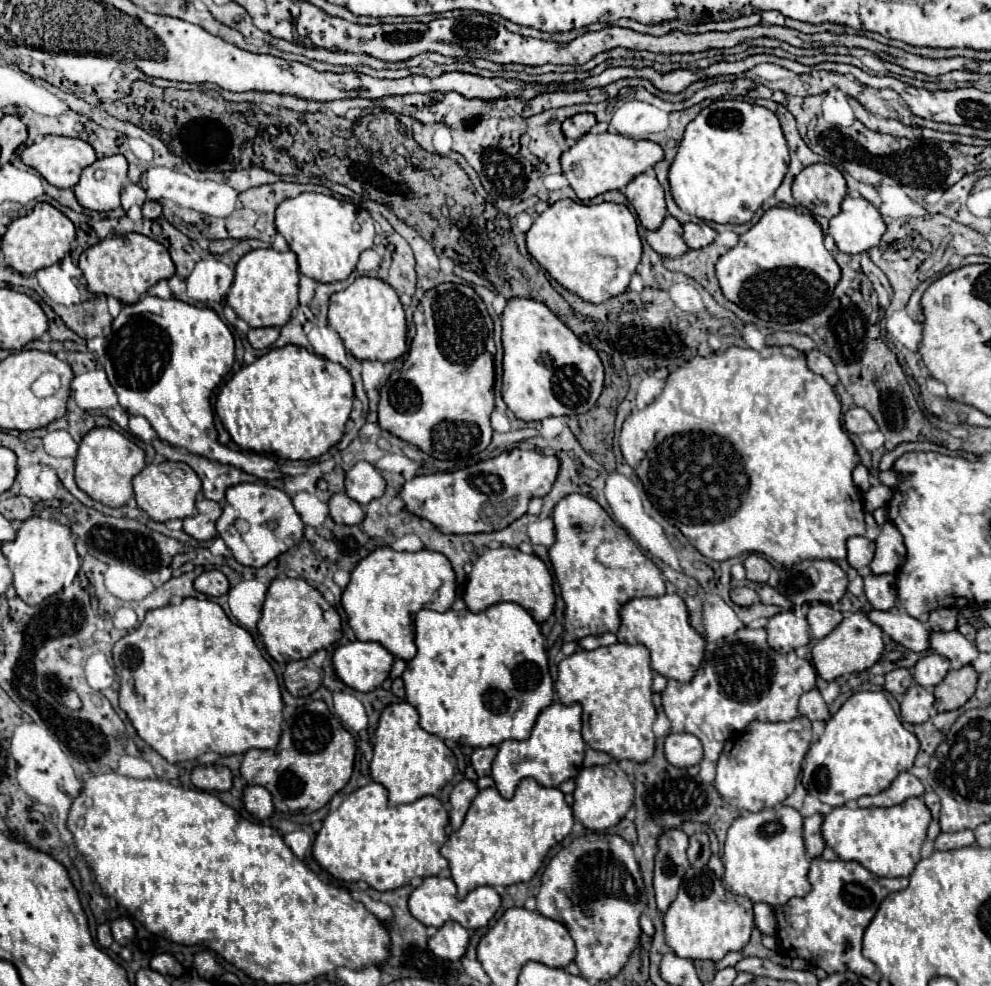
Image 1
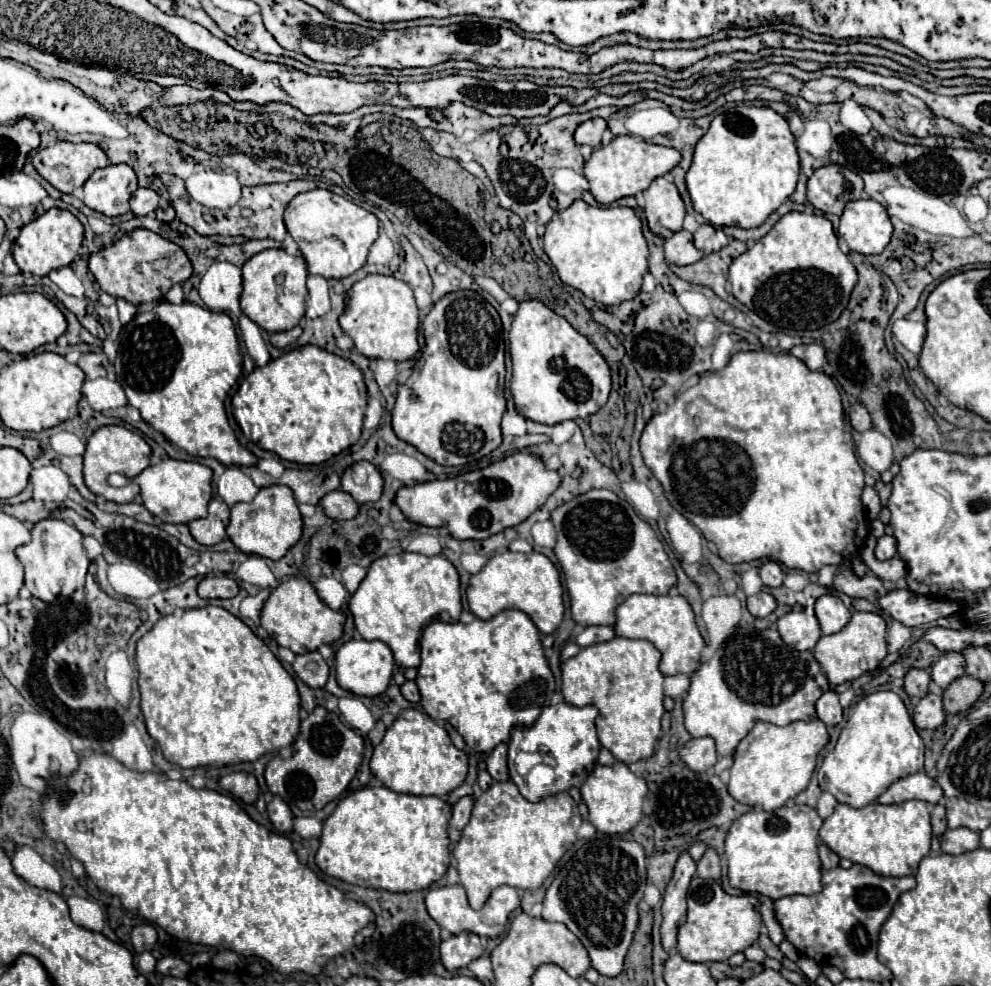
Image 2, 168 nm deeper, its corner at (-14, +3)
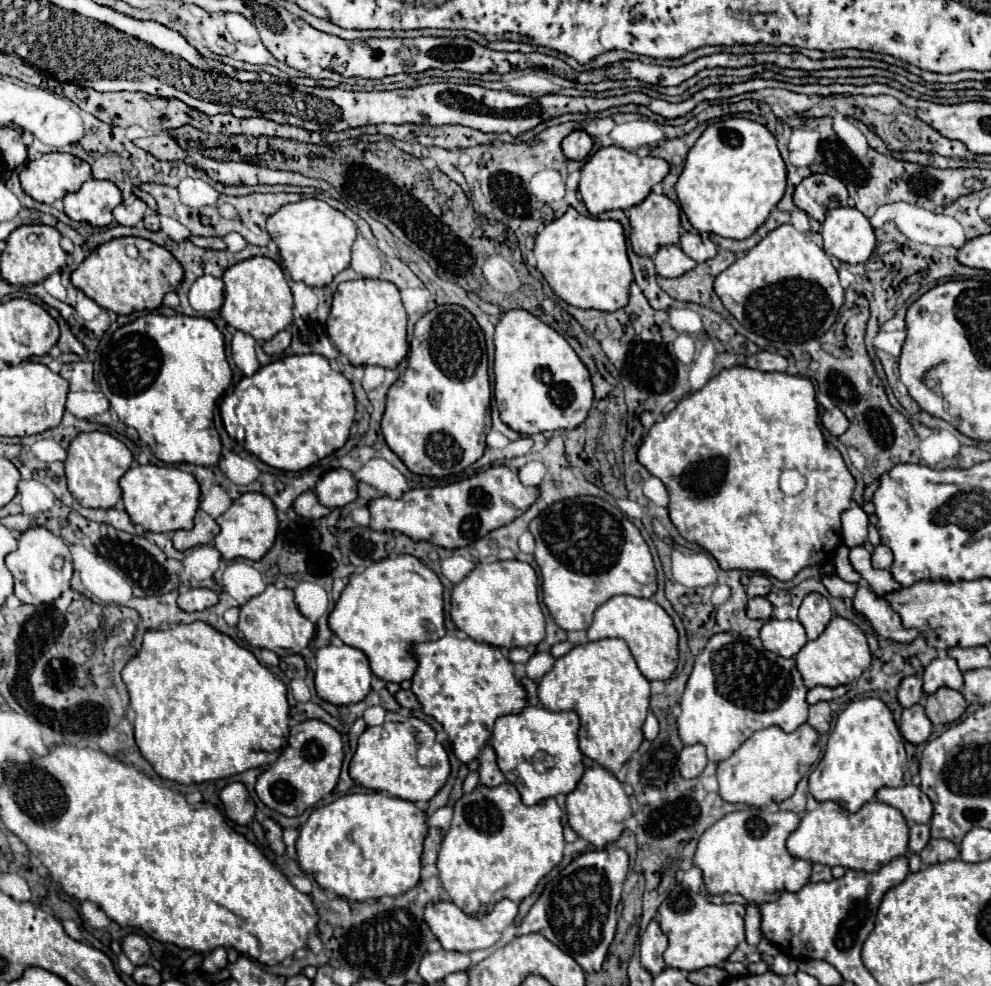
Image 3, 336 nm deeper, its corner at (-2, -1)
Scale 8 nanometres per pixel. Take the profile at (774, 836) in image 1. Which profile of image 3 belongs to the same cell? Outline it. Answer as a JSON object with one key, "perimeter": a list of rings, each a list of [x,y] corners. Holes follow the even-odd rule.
{"perimeter":[[[750,808],[732,812],[710,826],[698,840],[694,864],[702,868],[704,882],[710,894],[740,894],[754,904],[770,902],[782,892],[798,892],[812,872],[812,864],[794,858],[788,848],[788,836],[800,826],[800,816],[794,812],[768,812]]]}

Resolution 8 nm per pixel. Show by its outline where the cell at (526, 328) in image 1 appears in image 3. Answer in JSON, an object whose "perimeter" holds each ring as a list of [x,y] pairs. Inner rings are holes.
{"perimeter":[[[508,310],[496,324],[494,344],[494,398],[506,426],[522,434],[536,434],[576,428],[586,420],[594,402],[592,382],[564,336],[526,310]]]}

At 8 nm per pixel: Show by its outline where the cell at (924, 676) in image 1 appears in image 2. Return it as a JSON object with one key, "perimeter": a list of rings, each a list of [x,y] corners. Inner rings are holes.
{"perimeter":[[[946,652],[934,666],[932,666],[932,680],[946,688],[952,680],[966,674],[966,660],[958,652]]]}

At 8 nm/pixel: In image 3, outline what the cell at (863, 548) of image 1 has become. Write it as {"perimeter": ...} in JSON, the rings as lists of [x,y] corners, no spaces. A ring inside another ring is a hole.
{"perimeter":[[[878,544],[872,552],[872,566],[874,568],[890,568],[892,564],[892,550],[884,544]]]}

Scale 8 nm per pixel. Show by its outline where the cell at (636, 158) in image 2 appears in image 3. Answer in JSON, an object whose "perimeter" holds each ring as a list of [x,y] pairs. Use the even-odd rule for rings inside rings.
{"perimeter":[[[606,146],[596,150],[580,170],[578,192],[590,214],[600,214],[606,210],[628,210],[630,206],[640,204],[652,190],[654,184],[662,182],[668,174],[668,162],[656,156],[640,158],[636,152],[628,152],[620,146]]]}

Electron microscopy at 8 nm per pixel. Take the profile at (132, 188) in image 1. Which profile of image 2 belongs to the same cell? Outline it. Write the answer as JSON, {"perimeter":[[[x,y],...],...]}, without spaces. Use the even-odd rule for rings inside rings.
{"perimeter":[[[138,188],[132,194],[130,200],[130,210],[134,216],[146,216],[158,208],[158,194],[152,188]]]}

